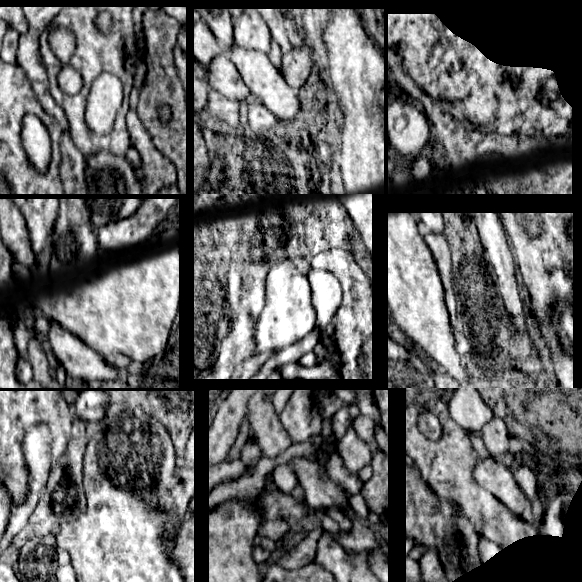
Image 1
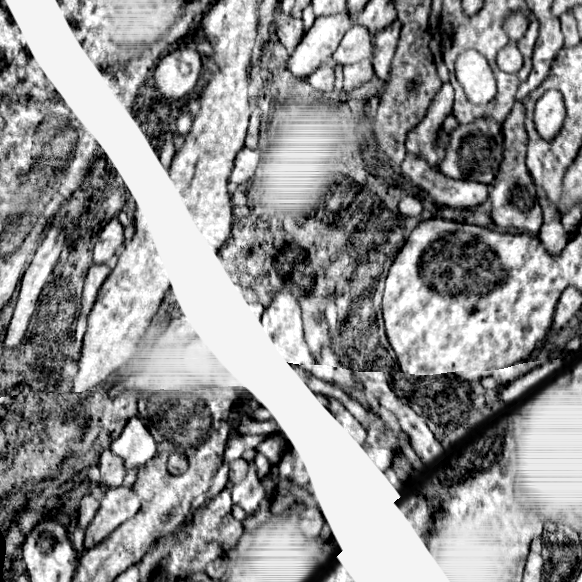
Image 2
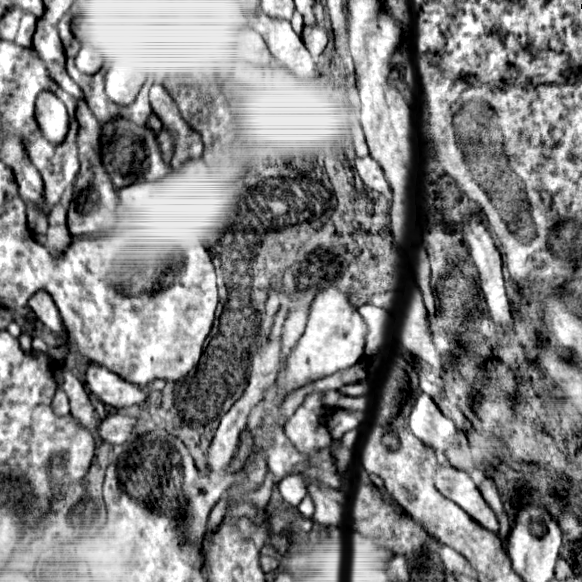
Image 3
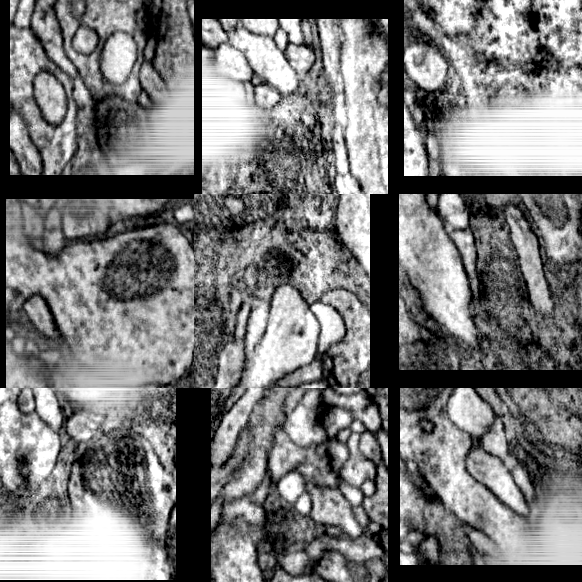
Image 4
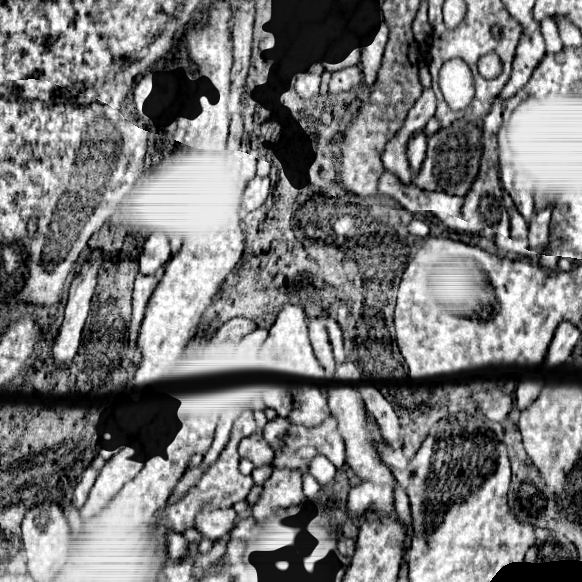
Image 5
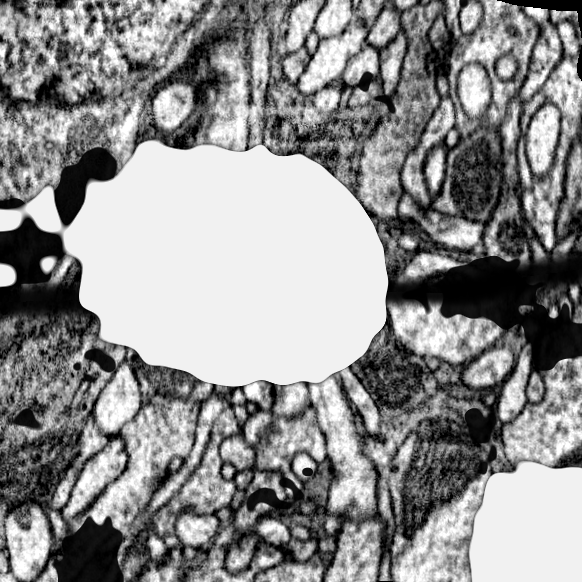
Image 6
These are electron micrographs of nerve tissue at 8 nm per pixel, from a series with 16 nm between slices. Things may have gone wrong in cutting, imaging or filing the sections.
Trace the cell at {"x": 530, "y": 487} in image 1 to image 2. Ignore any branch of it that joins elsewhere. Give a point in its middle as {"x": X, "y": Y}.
{"x": 88, "y": 509}

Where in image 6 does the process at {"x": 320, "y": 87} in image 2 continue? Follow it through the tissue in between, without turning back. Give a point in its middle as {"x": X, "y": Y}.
{"x": 328, "y": 101}

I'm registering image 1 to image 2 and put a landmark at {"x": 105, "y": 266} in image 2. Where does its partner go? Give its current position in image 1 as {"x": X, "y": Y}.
{"x": 429, "y": 235}

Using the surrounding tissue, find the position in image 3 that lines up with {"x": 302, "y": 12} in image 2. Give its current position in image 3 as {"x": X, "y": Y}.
{"x": 303, "y": 17}

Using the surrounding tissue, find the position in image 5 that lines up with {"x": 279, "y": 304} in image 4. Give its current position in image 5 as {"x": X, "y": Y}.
{"x": 298, "y": 326}

